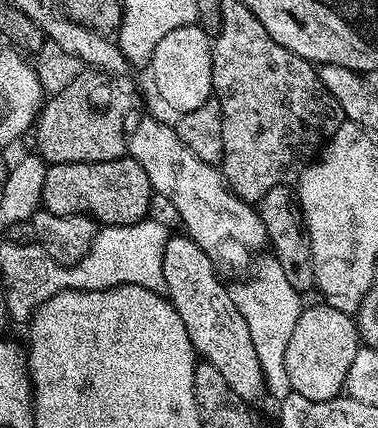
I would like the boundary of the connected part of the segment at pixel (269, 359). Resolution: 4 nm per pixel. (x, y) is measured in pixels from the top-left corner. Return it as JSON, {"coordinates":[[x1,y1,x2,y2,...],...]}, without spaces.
{"coordinates":[[274,257,260,258,251,273,251,279,244,283,230,284,231,300,237,305,241,317,245,317,245,325,249,325,249,337,253,337,253,349,257,349,257,359,261,361,266,390,275,401,282,401,292,394,289,376,285,373,285,349,293,334,295,319,300,315,301,295,289,285,285,269,281,269]]}

